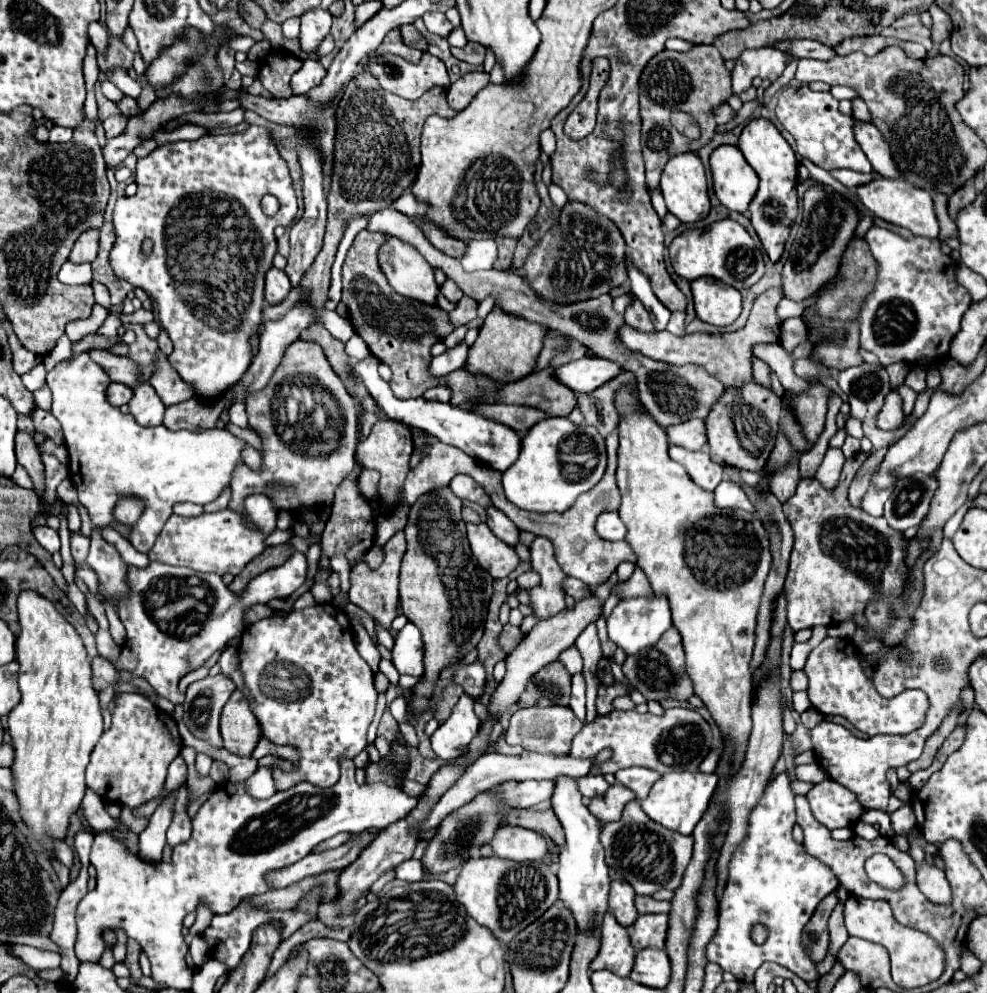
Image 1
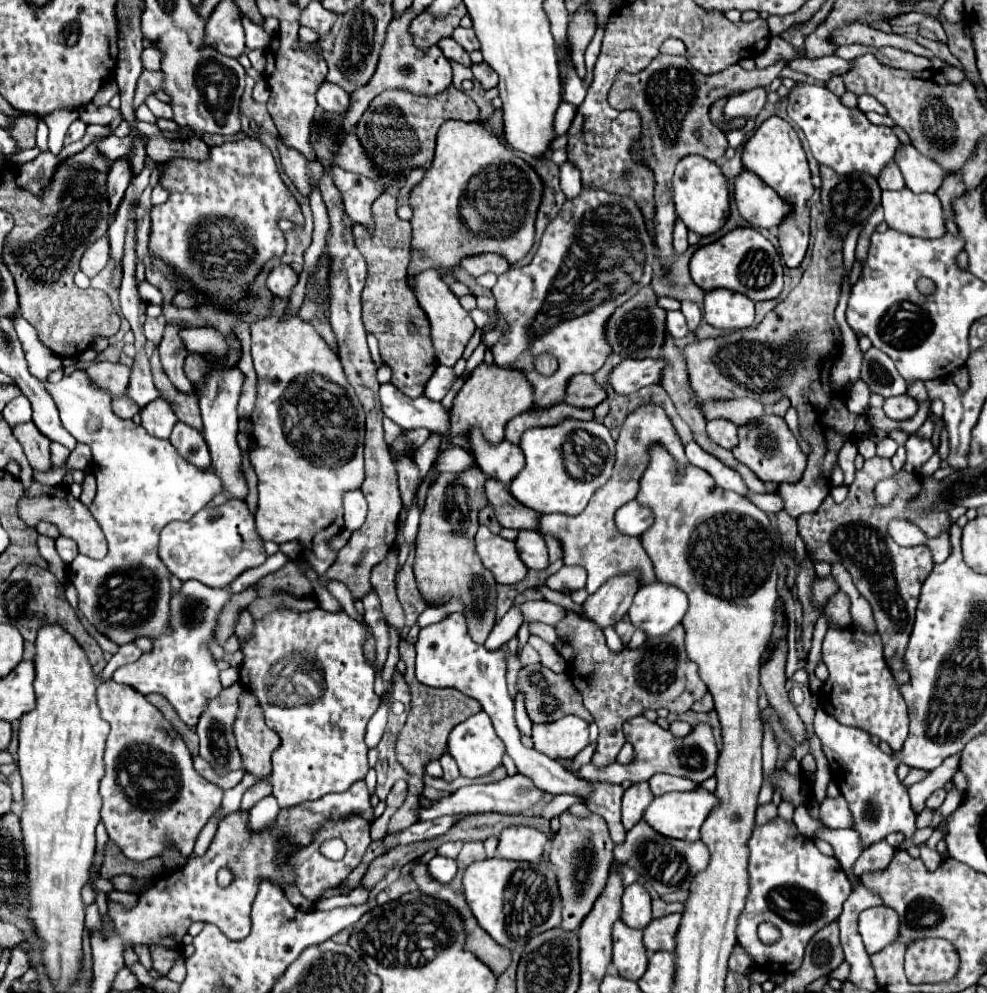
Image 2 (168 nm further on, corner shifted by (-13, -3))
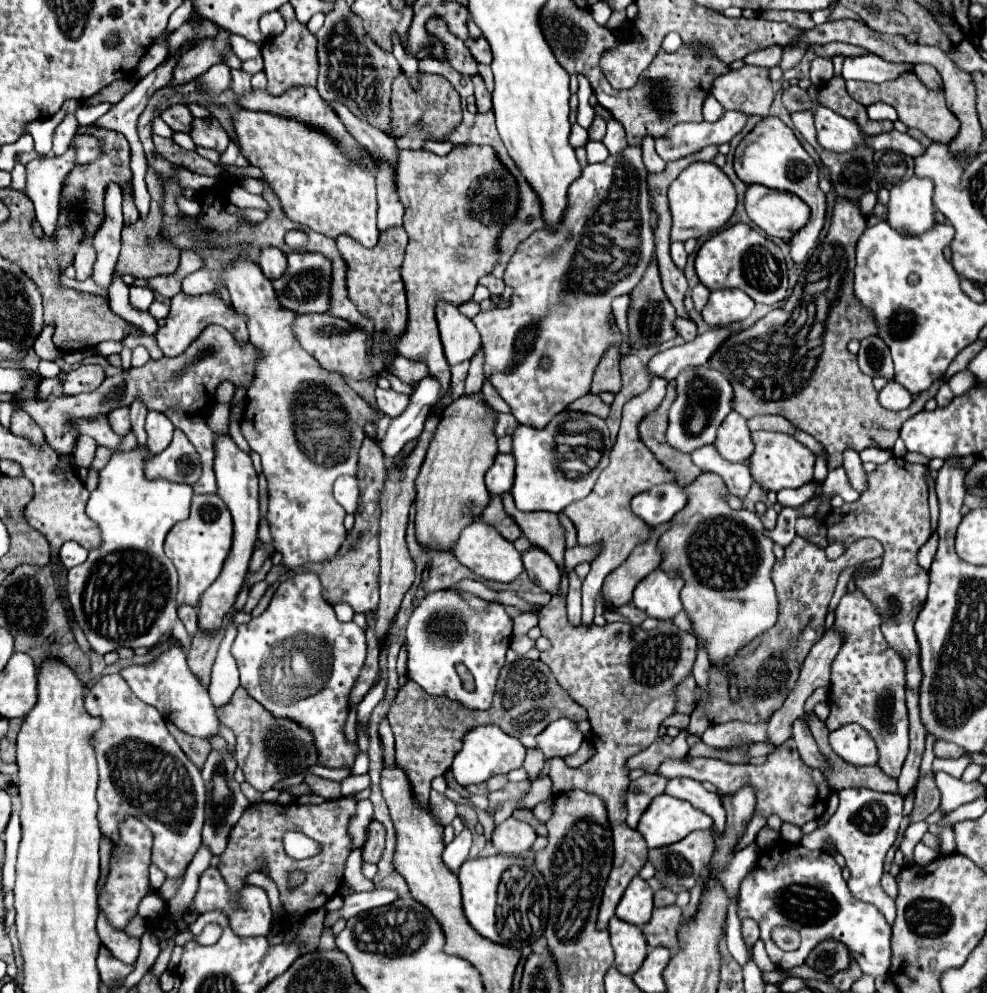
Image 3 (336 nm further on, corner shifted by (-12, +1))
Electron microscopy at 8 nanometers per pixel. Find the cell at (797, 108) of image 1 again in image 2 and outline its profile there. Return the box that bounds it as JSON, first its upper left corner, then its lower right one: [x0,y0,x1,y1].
[788,84,900,178]

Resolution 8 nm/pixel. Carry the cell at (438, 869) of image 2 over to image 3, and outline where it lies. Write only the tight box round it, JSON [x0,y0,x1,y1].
[443,828,473,872]

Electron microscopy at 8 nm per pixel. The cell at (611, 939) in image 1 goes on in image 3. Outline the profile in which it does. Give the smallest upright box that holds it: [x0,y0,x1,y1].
[609,916,649,976]

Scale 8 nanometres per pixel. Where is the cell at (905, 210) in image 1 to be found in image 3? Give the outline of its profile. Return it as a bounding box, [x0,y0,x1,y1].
[887,178,933,234]

